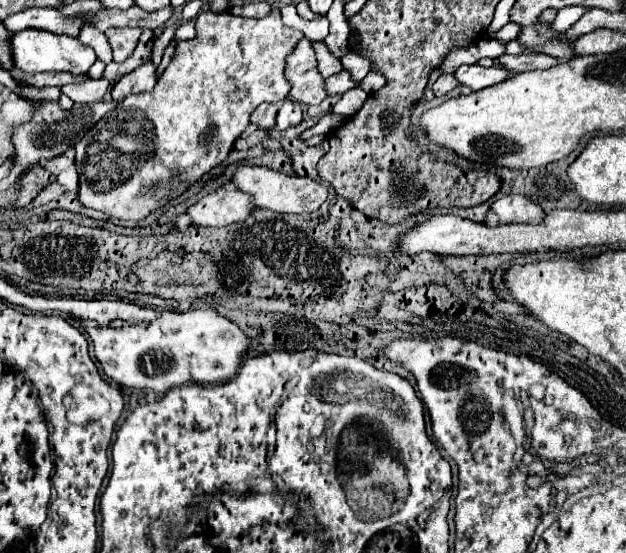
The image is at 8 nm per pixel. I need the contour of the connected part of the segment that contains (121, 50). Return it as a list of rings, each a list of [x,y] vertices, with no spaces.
[[[108,28],[106,30],[116,64],[122,64],[134,52],[140,34],[142,34],[142,28]]]

